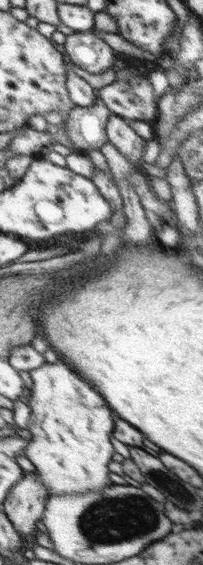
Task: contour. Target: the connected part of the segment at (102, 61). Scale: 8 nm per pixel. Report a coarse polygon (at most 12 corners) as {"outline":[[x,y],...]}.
{"outline":[[93,32],[66,35],[60,48],[90,74],[113,66],[116,53]]}

